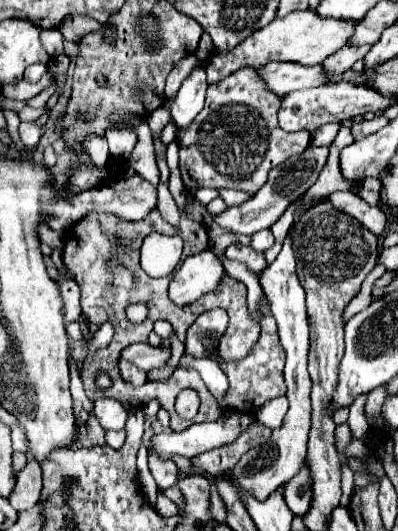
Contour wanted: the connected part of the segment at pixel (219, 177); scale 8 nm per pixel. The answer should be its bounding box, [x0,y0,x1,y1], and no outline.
[177,68,311,194]

